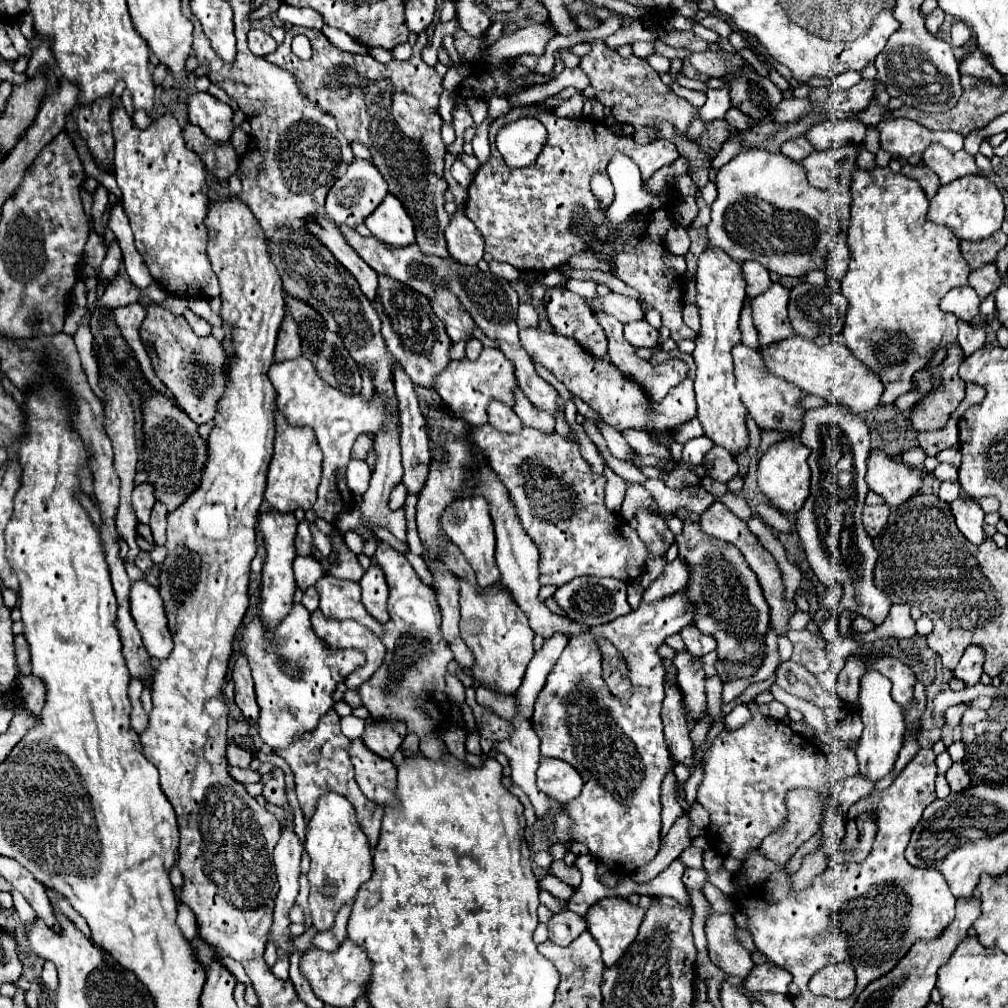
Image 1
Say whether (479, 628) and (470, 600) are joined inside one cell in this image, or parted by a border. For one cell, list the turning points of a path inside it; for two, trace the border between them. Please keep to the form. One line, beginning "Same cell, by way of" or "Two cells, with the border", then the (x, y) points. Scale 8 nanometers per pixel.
Same cell, by way of (473, 614)

